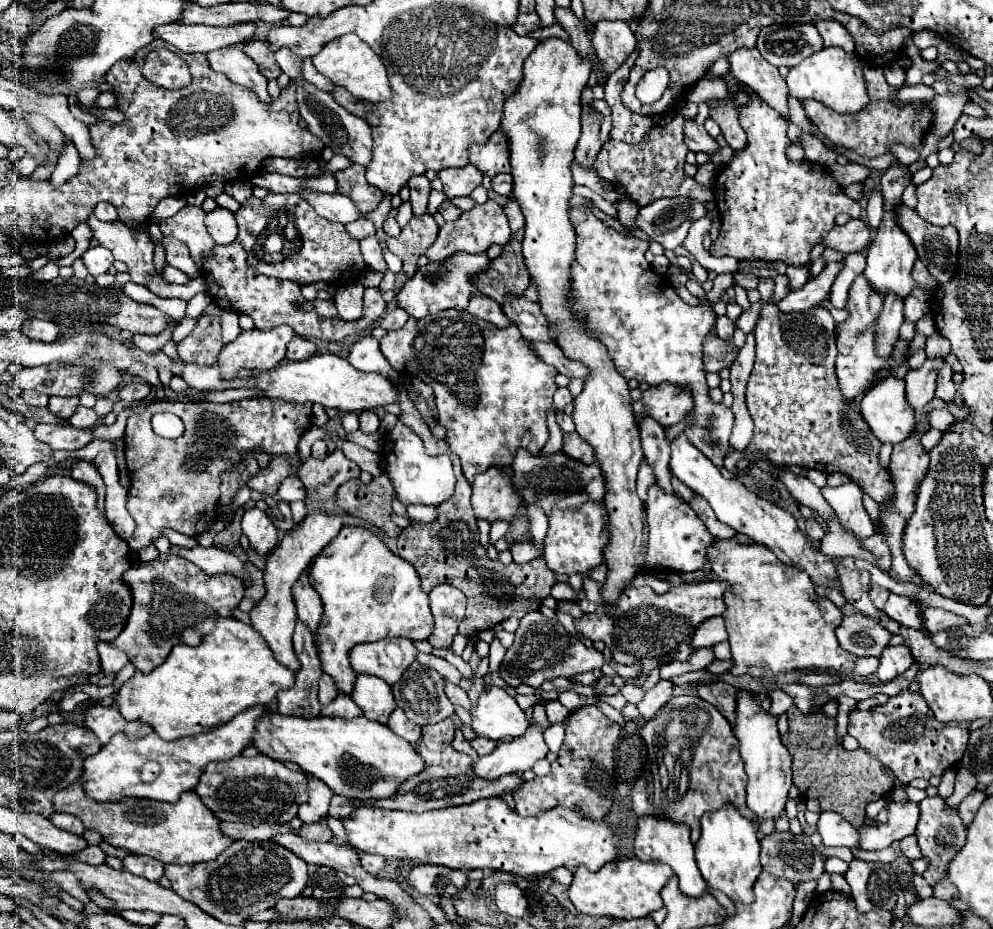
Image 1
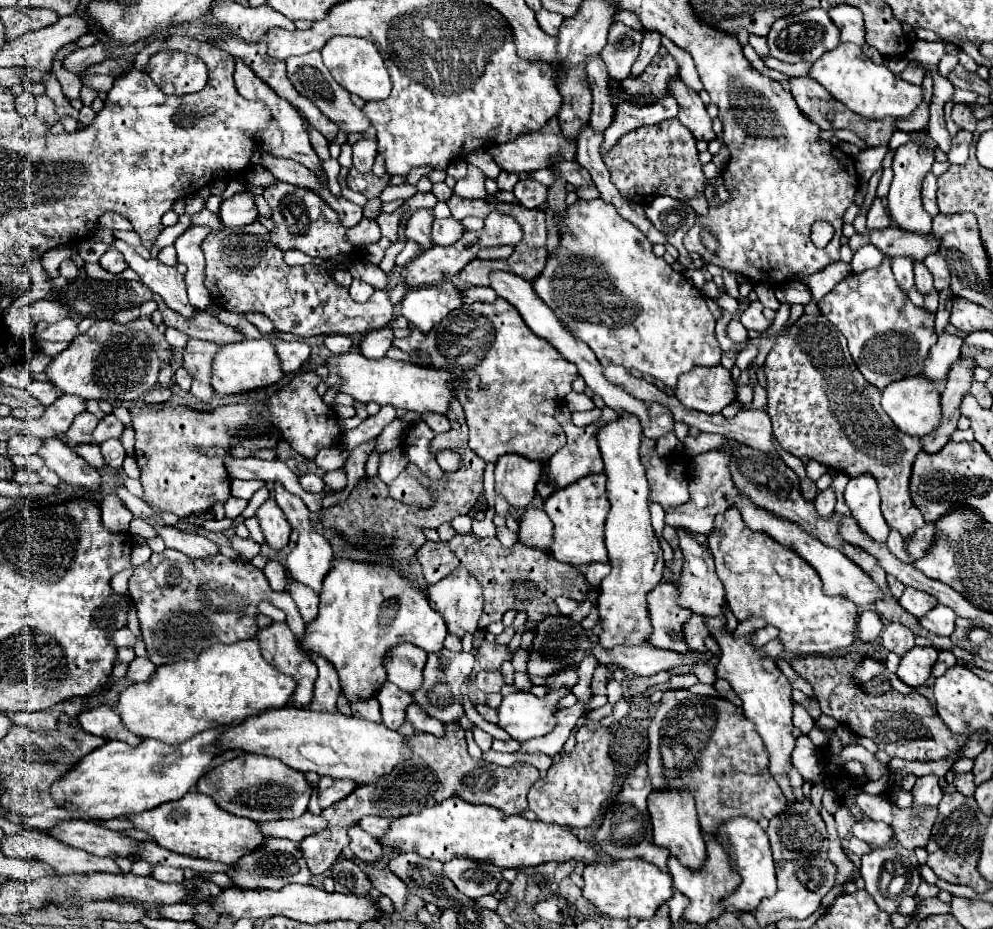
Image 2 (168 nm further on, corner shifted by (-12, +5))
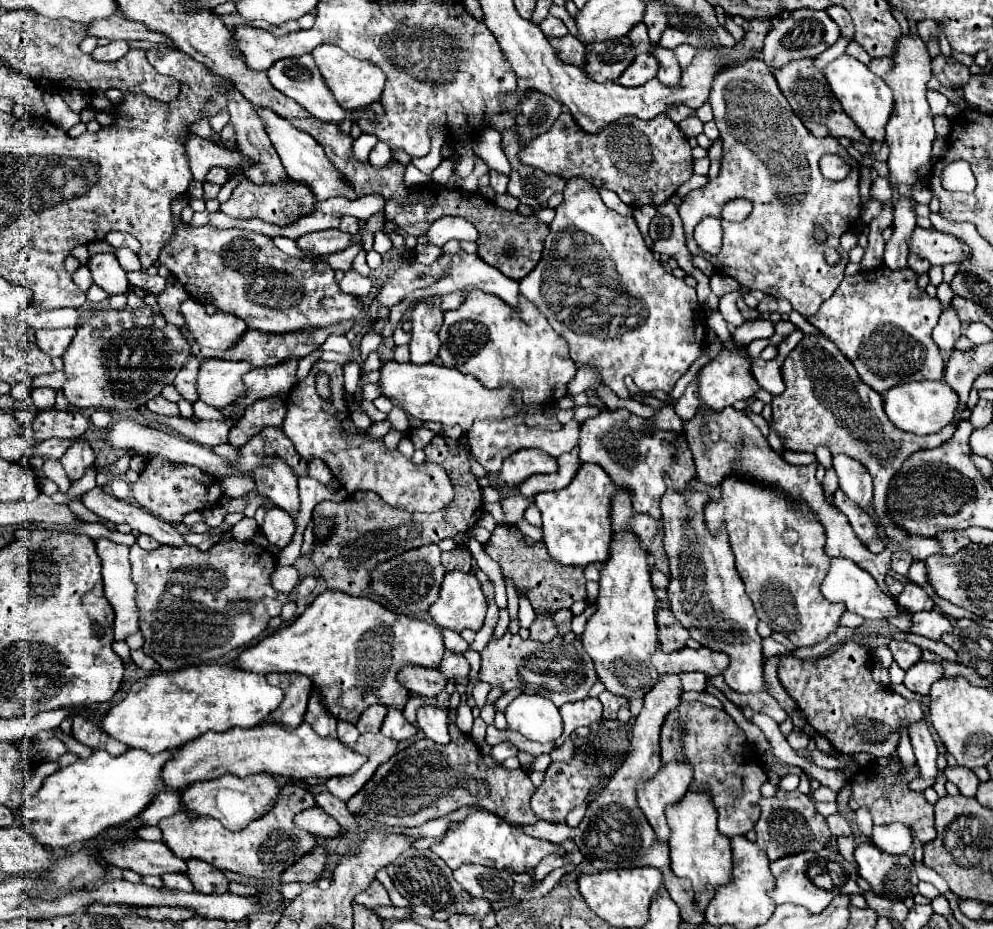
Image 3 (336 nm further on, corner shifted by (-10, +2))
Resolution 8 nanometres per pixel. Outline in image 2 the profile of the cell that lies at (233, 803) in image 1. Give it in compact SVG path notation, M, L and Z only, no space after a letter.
M252 753L238 755L218 765L214 771L202 775L202 779L198 779L196 783L196 789L210 795L220 809L238 817L254 819L258 823L300 817L308 809L308 799L312 795L312 787L304 779L304 773L286 767L274 757L262 757Z

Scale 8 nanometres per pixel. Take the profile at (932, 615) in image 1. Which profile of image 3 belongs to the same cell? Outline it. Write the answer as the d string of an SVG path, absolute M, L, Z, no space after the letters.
M928 610L928 612L916 612L912 616L912 632L926 636L930 640L940 640L944 632L952 632L954 626L952 622L942 616L938 610Z

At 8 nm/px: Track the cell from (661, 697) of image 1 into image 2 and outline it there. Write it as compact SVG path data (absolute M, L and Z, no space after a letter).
M688 673L688 675L674 675L674 677L670 679L670 683L672 683L672 689L688 689L688 687L696 685L698 679L696 679L696 675L692 675L692 673Z

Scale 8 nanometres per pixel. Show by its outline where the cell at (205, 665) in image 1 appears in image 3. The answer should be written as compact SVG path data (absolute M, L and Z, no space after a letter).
M232 662L190 666L152 674L134 682L126 698L108 710L102 720L102 730L130 748L142 748L156 754L176 750L206 732L226 732L234 726L254 728L268 720L282 698L284 692L268 684L264 674L242 670Z

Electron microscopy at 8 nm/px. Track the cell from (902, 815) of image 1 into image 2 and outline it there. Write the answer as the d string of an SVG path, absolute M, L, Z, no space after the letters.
M936 775L918 777L912 791L914 791L914 805L932 805L932 807L936 807L942 799L942 789L938 785Z

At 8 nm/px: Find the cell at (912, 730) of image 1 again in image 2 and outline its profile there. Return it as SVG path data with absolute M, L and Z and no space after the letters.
M854 651L834 657L810 655L792 659L790 667L812 685L814 697L818 699L824 715L834 717L836 721L846 725L854 735L872 739L878 745L878 749L886 751L890 757L910 761L938 761L956 755L956 751L964 745L968 737L954 735L936 715L934 707L926 697L922 697L916 691L912 691L910 695L900 695L898 691L870 695L858 683L854 683L854 669L862 659L864 655Z

